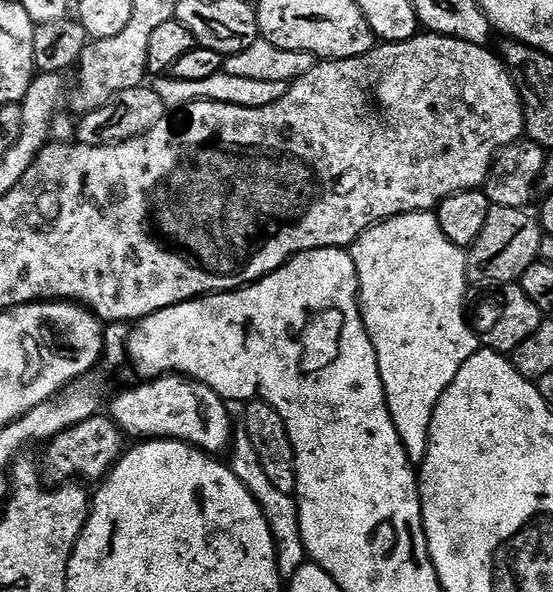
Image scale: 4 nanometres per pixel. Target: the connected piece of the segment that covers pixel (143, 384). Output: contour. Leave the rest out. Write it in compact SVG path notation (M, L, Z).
M182 375L152 377L138 383L132 389L121 390L116 397L114 394L109 401L111 420L128 438L183 441L212 455L219 455L230 446L233 428L228 402L209 386Z

